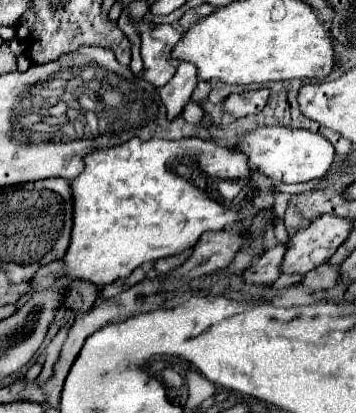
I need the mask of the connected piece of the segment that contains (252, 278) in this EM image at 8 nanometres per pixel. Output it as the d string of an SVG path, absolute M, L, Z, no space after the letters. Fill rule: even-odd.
M276 245L272 249L266 249L266 253L244 271L244 283L250 285L272 285L280 277L280 263L284 259L286 247Z

